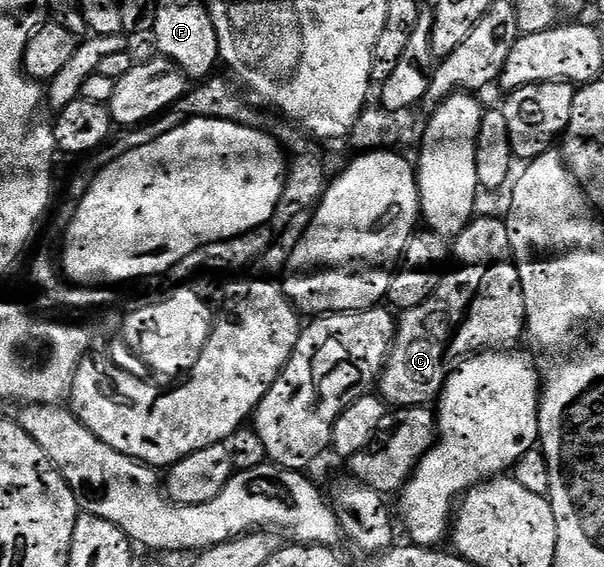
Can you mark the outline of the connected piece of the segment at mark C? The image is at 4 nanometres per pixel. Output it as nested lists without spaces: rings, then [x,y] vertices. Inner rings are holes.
[[[477,215],[471,222],[461,230],[460,235],[454,240],[454,264],[456,260],[456,269],[445,271],[440,277],[438,286],[434,290],[434,294],[430,298],[426,298],[426,302],[422,302],[413,308],[405,308],[399,313],[396,322],[396,336],[392,339],[392,351],[388,354],[388,361],[384,363],[384,371],[381,372],[378,381],[378,395],[385,404],[393,409],[402,408],[419,408],[428,406],[433,403],[440,395],[440,389],[444,387],[444,382],[448,375],[454,371],[457,364],[468,359],[469,356],[477,355],[485,350],[508,350],[520,340],[520,335],[525,335],[528,319],[526,318],[526,302],[522,294],[522,282],[520,281],[520,271],[516,265],[516,258],[512,255],[512,247],[510,246],[510,234],[508,233],[507,223],[503,219],[500,220],[496,216],[480,216]]]

